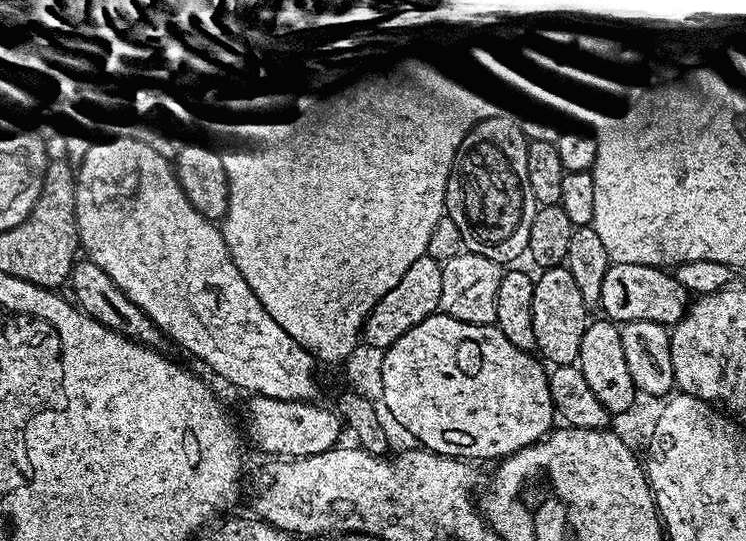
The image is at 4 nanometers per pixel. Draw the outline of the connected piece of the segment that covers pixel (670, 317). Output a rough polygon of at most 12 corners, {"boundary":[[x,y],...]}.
{"boundary":[[609,263],[599,311],[675,326],[690,293],[665,269]]}

